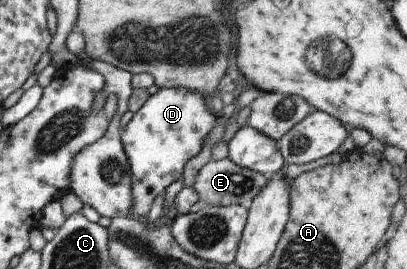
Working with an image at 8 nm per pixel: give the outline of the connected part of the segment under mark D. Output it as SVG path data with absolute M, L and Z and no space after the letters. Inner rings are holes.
M180 87L158 88L120 129L123 151L131 172L131 217L146 217L154 197L183 173L183 166L190 157L200 152L206 135L216 124L216 119L209 110L208 103L195 92Z

